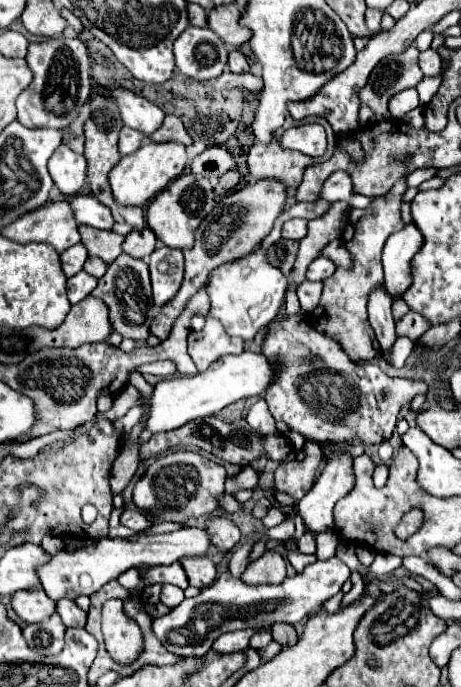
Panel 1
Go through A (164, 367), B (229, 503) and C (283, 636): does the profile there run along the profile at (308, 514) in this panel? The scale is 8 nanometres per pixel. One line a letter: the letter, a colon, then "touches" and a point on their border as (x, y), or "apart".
A: apart
B: apart
C: apart

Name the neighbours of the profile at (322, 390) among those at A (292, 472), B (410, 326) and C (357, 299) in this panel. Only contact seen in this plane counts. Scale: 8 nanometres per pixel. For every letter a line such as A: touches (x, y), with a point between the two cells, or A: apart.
A: touches (314, 442)
B: apart
C: touches (333, 341)

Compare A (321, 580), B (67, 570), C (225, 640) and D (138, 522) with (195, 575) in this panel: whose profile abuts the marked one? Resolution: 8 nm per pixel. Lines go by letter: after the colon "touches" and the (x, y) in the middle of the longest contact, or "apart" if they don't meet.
A: touches (209, 584)
B: touches (192, 557)
C: apart
D: apart

